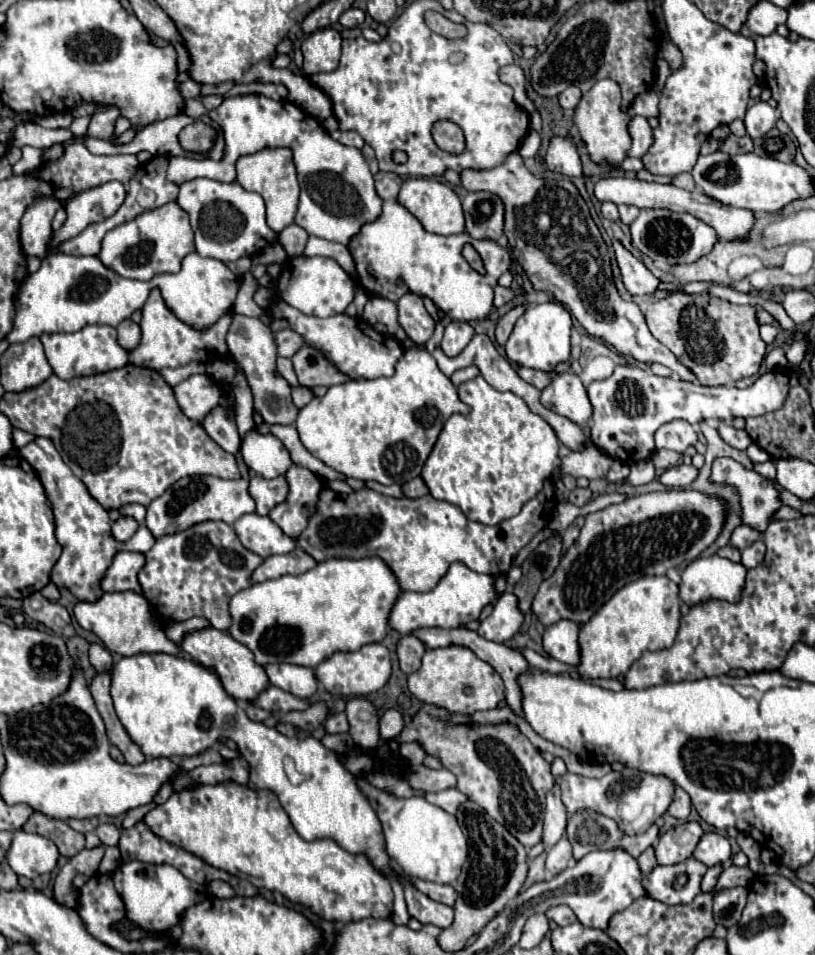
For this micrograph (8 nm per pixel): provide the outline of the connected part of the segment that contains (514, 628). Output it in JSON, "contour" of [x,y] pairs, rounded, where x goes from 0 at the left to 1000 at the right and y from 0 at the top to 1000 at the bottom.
{"contour":[[[617,620],[607,630],[605,641],[590,649],[588,664],[605,672],[620,672],[637,662],[642,653],[642,643],[634,637],[634,624],[629,620]]]}

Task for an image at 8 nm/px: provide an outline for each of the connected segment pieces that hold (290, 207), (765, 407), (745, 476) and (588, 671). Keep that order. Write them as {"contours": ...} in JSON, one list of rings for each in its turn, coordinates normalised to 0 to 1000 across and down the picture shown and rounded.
{"contours":[[[[325,155],[315,161],[298,163],[291,168],[291,191],[308,201],[318,201],[325,209],[328,218],[328,235],[335,239],[340,245],[360,235],[362,222],[364,222],[364,209],[367,209],[367,193],[362,184],[362,174],[360,174],[360,161],[355,155]]],[[[757,383],[755,390],[742,396],[733,398],[720,406],[720,413],[728,423],[728,438],[725,438],[725,463],[735,467],[737,471],[745,471],[755,482],[774,486],[782,482],[791,482],[801,475],[804,463],[801,454],[811,444],[818,444],[823,440],[843,440],[848,444],[860,442],[865,438],[882,438],[882,440],[899,440],[904,436],[919,438],[919,436],[936,436],[941,431],[956,429],[963,421],[963,415],[968,410],[968,392],[961,387],[946,390],[941,387],[934,392],[919,406],[902,406],[902,404],[860,404],[840,398],[826,398],[826,396],[811,396],[804,394],[799,387],[789,385],[774,385],[774,383]]],[[[890,477],[877,480],[875,488],[872,488],[870,503],[877,505],[877,507],[894,507],[894,509],[899,509],[904,513],[907,528],[909,528],[909,549],[914,549],[919,553],[926,553],[934,559],[939,557],[941,549],[948,545],[951,536],[961,530],[961,526],[956,521],[956,515],[951,511],[951,503],[944,503],[944,501],[934,498],[931,494],[914,490],[912,486],[902,484],[899,480],[890,480]]],[[[794,603],[772,609],[742,630],[728,647],[713,655],[710,685],[713,693],[708,704],[715,712],[730,710],[760,710],[769,706],[774,695],[791,681],[813,681],[828,672],[833,660],[833,614],[818,603]]]]}

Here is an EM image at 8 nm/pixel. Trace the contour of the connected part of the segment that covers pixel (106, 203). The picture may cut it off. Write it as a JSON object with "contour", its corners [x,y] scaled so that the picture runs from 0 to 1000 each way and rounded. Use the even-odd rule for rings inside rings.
{"contour":[[[131,191],[94,203],[90,209],[82,212],[80,216],[82,230],[72,241],[65,243],[60,260],[70,260],[80,251],[92,249],[109,235],[139,226],[139,222],[148,218],[151,209],[153,209],[153,195],[148,191]]]}

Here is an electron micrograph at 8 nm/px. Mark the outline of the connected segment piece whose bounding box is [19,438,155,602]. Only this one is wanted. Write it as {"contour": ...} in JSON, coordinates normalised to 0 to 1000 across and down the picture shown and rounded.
{"contour":[[[43,459],[31,469],[26,469],[23,475],[43,490],[65,532],[67,561],[77,574],[77,580],[65,593],[63,609],[70,616],[82,616],[97,630],[121,628],[126,622],[124,605],[129,603],[129,597],[139,588],[139,582],[151,577],[180,578],[190,570],[188,559],[178,549],[173,549],[171,555],[156,568],[144,568],[136,561],[131,534],[109,517],[104,507],[82,490],[82,486],[75,482],[72,473],[67,471],[60,459]]]}

